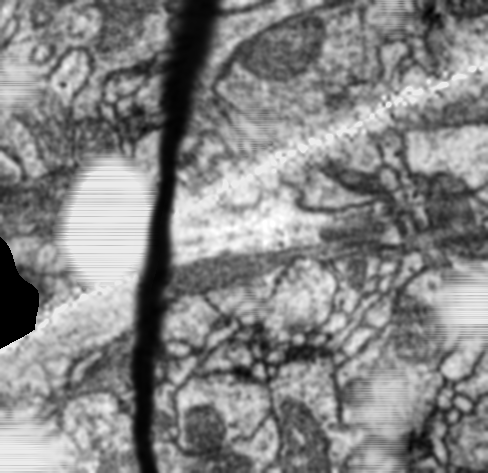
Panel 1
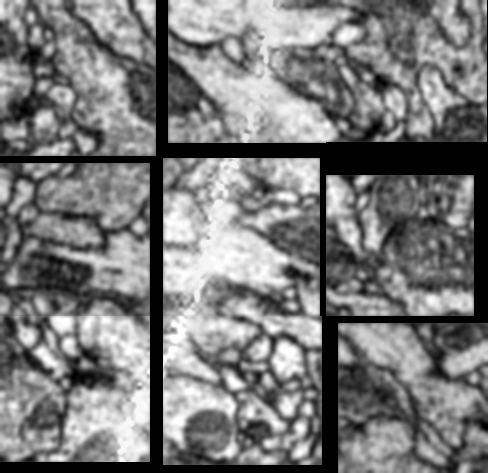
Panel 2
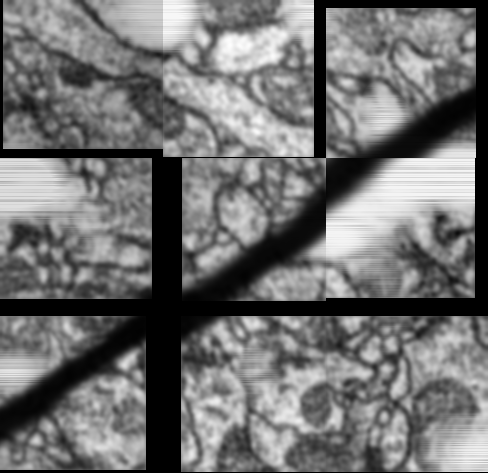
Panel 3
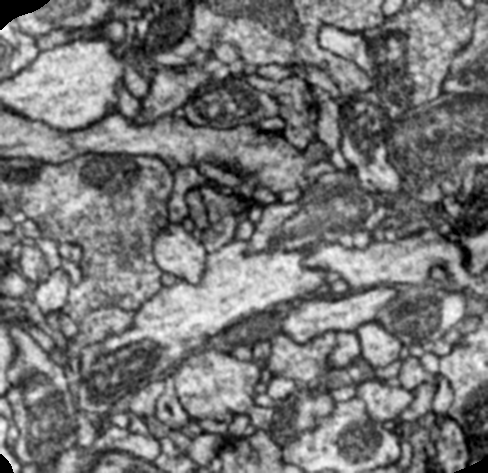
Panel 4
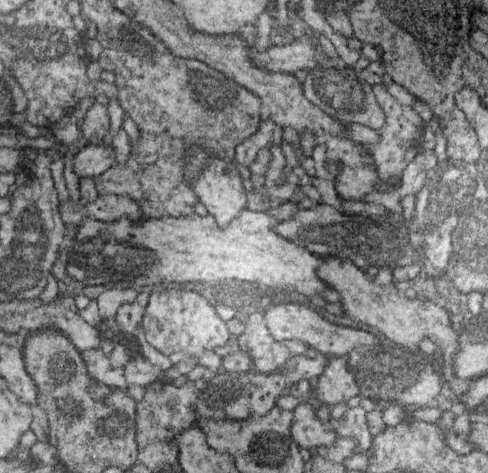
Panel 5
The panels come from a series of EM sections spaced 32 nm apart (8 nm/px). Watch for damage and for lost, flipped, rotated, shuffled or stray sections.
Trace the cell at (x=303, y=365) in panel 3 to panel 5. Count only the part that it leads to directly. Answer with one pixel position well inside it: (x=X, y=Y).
(x=262, y=448)

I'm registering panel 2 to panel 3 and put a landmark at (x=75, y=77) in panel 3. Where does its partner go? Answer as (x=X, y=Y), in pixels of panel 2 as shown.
(x=86, y=46)

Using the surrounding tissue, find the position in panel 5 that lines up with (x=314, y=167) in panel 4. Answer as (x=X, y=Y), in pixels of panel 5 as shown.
(x=384, y=195)

